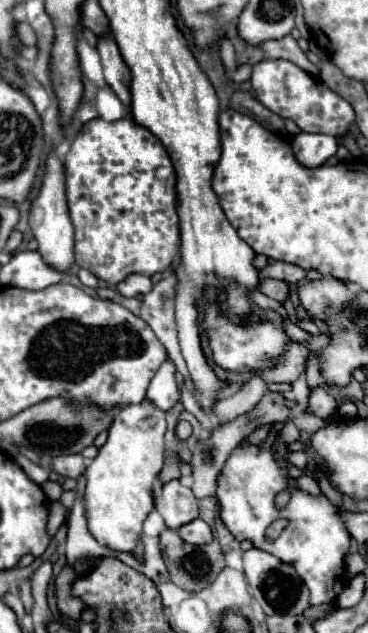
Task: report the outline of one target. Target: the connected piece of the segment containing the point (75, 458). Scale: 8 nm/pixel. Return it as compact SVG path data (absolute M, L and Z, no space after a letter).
M70 454L70 456L58 456L52 462L52 468L66 478L80 478L86 472L86 462L80 454Z

